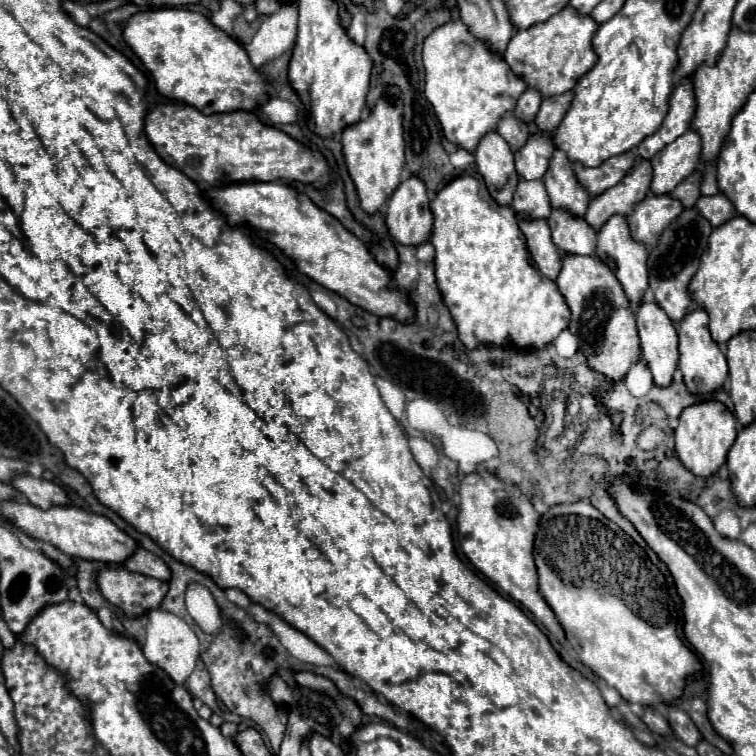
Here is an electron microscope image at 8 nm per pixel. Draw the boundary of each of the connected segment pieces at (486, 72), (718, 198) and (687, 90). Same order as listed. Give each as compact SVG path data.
M449 18L437 26L423 42L425 64L425 96L433 104L449 142L473 152L479 140L497 128L497 120L515 108L527 82L515 74L503 54L493 50L487 38L479 38L461 20Z
M721 192L715 196L701 196L695 206L711 222L711 226L719 226L737 214L733 202Z
M687 78L679 82L669 98L669 110L661 124L661 128L647 136L639 144L639 156L651 158L657 154L665 144L671 144L677 136L681 136L685 130L691 128L691 120L695 116L695 92L693 92L693 80Z

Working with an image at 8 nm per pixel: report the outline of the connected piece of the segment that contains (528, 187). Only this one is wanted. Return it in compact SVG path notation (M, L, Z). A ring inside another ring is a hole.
M519 180L511 206L527 218L547 218L551 204L543 180Z

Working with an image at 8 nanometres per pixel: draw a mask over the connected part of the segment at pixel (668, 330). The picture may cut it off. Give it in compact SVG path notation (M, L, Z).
M643 300L637 306L637 328L641 338L641 352L651 368L655 384L669 384L679 358L673 320L657 302Z

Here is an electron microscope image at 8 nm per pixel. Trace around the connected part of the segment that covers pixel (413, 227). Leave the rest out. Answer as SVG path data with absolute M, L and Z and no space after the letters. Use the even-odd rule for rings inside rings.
M411 174L397 186L389 198L385 222L399 244L419 246L431 236L433 214L429 210L427 188L421 176Z

